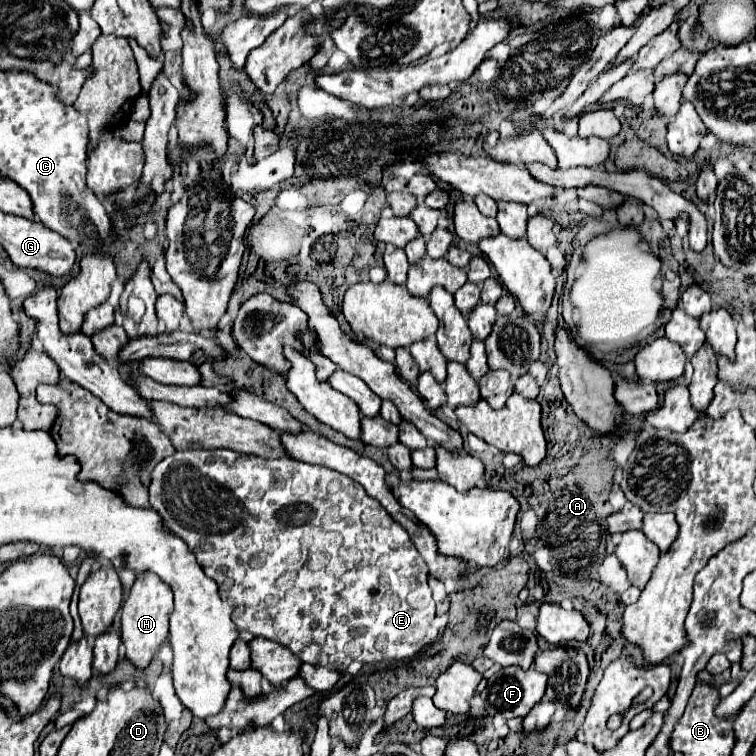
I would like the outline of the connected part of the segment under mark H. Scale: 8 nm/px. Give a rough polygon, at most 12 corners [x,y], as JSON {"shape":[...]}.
{"shape":[[142,572],[120,610],[126,658],[146,668],[168,638],[172,590]]}

